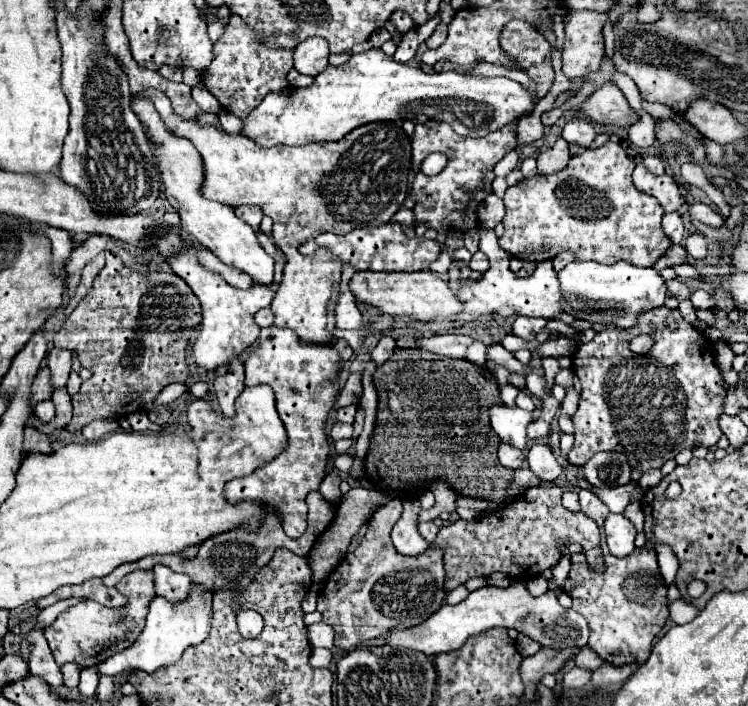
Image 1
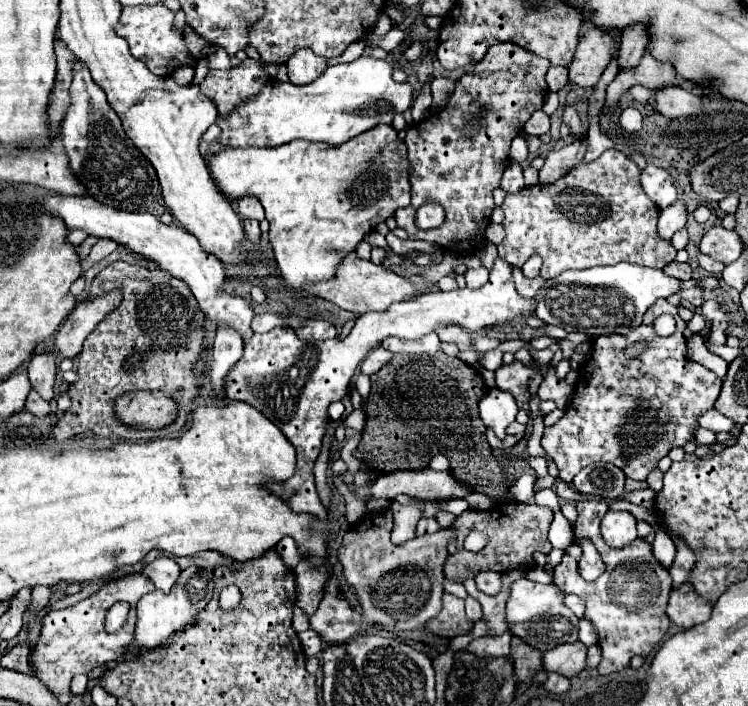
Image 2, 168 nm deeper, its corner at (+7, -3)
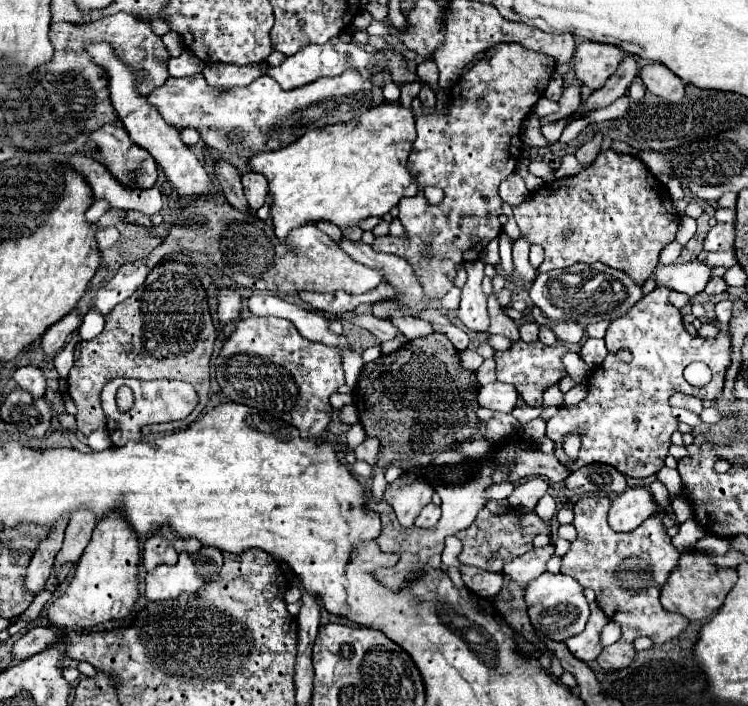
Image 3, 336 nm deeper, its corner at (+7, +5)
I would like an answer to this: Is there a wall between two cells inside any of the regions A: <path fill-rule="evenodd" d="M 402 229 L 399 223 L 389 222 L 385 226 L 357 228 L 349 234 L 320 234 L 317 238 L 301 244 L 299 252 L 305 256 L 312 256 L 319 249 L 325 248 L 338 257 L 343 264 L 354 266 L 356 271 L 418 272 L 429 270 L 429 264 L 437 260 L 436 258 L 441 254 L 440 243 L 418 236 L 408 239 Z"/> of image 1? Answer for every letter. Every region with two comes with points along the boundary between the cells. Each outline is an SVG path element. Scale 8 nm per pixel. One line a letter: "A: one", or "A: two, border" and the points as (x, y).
A: one

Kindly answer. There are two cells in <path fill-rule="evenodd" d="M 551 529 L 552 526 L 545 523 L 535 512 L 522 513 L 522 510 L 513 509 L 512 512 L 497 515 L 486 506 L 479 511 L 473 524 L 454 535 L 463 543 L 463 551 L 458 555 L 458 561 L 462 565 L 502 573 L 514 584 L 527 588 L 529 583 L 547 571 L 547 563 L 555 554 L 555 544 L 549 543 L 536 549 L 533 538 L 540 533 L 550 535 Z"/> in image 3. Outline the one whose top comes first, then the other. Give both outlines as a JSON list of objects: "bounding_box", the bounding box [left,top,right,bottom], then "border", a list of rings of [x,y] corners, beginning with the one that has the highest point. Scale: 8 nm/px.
[{"bounding_box":[454,506,552,573],"border":[[[487,506],[477,515],[473,524],[467,529],[457,532],[454,536],[463,543],[458,561],[462,565],[480,567],[486,571],[502,573],[504,565],[527,551],[534,548],[533,538],[543,533],[550,535],[552,526],[545,523],[535,512],[522,513],[522,510],[512,510],[505,514],[497,515],[489,511]]]},{"bounding_box":[502,543,555,588],"border":[[[553,543],[533,548],[504,565],[502,574],[508,576],[514,584],[527,588],[529,583],[547,571],[547,563],[553,554],[555,554]]]}]

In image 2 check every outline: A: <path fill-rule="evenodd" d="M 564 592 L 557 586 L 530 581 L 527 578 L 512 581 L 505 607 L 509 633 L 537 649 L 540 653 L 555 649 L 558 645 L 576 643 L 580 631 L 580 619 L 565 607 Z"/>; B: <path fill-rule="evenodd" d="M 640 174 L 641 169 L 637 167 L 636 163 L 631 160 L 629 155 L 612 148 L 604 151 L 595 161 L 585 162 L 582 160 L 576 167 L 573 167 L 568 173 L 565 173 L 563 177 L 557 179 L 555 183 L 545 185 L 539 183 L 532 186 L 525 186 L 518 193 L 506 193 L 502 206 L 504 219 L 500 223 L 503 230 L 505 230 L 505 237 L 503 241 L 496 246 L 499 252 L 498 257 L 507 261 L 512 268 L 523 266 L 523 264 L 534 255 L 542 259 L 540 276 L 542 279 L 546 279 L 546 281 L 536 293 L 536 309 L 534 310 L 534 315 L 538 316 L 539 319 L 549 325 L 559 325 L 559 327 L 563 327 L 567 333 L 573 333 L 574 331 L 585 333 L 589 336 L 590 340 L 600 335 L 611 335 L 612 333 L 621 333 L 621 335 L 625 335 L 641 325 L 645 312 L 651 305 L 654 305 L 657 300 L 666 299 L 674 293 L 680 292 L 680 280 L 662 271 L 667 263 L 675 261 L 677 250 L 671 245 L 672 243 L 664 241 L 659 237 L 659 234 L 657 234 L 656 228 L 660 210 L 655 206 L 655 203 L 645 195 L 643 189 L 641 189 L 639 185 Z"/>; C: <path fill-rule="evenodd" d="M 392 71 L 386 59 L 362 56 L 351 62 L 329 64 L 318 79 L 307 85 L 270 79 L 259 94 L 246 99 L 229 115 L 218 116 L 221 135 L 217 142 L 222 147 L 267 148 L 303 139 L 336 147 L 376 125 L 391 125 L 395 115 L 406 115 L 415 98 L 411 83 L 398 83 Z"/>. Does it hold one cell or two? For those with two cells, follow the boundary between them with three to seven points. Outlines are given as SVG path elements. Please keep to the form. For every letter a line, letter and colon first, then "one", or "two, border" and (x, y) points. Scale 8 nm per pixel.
A: one
B: two, border (661, 270), (622, 261), (589, 268), (567, 269), (556, 276), (546, 279)
C: one

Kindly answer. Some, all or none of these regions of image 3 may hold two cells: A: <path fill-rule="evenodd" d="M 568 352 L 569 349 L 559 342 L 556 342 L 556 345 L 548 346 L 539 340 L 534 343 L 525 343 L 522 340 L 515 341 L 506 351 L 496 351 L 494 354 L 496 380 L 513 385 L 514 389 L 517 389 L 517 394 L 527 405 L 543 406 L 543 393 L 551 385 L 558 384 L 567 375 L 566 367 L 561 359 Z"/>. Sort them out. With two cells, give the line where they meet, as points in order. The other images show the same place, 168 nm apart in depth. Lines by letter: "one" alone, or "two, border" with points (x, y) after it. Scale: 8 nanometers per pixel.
A: one

